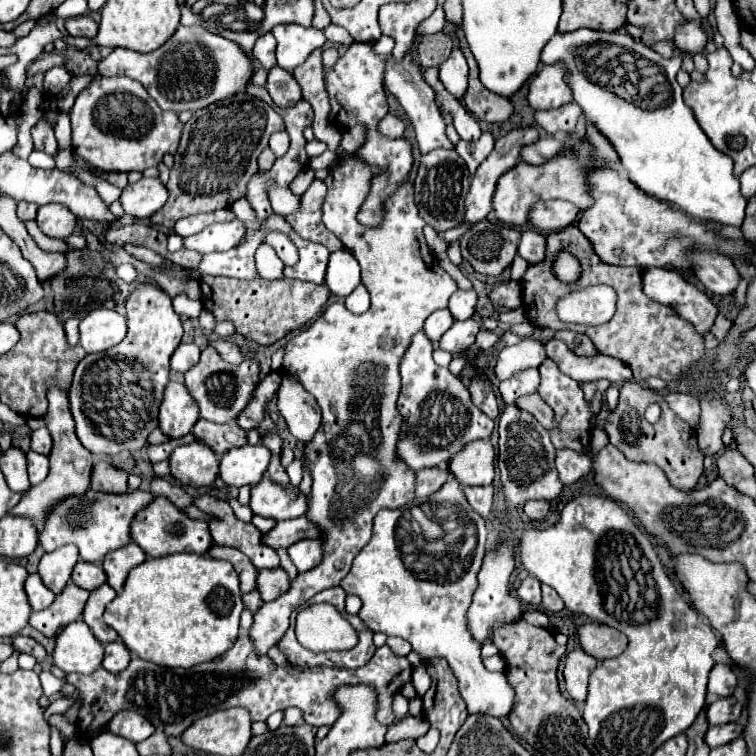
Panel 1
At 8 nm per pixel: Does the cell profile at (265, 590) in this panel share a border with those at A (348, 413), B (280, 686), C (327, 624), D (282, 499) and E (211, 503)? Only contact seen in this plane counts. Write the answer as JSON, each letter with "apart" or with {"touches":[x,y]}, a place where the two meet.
{"A":{"touches":[280,595]},"B":"apart","C":"apart","D":"apart","E":{"touches":[269,568]}}

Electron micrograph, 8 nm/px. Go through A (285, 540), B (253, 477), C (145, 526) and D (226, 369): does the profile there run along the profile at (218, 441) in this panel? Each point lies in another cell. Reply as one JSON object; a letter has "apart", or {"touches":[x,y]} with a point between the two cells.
{"A":"apart","B":{"touches":[234,447]},"C":"apart","D":{"touches":[217,423]}}

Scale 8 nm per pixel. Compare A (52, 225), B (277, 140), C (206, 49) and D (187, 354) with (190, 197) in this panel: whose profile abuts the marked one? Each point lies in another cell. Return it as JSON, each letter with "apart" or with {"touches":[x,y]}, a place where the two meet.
{"A":"apart","B":{"touches":[272,134]},"C":{"touches":[218,101]},"D":"apart"}

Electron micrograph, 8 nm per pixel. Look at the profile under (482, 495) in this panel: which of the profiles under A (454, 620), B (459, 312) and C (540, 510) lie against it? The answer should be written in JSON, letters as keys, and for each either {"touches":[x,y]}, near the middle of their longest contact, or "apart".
{"A":{"touches":[470,505]},"B":"apart","C":"apart"}

